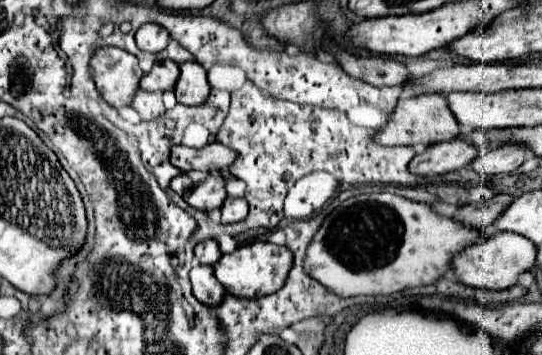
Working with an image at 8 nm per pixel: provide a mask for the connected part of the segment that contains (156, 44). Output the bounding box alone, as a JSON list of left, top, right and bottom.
[136,24,170,54]

